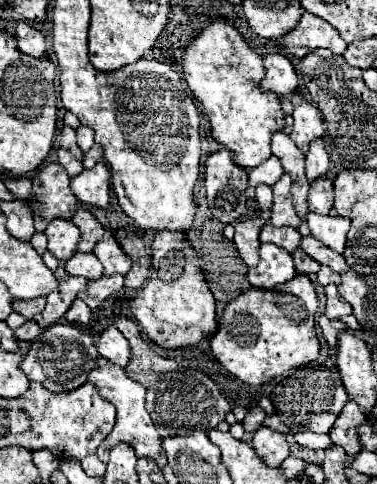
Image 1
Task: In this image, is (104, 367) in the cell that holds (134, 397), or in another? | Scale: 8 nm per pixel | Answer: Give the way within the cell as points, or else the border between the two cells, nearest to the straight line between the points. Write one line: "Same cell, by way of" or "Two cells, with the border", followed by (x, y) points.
Same cell, by way of (116, 384)

